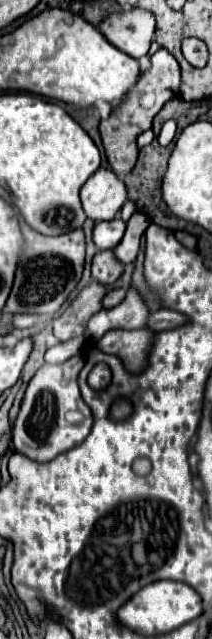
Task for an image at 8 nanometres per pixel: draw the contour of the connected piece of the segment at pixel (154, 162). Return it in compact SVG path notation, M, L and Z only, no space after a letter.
M154 139L148 147L142 147L142 149L140 149L140 157L138 157L138 163L136 163L134 171L124 177L124 183L126 183L126 189L128 189L128 199L134 201L134 203L136 203L136 209L138 209L140 213L148 215L148 219L150 219L152 223L156 223L156 225L160 225L160 227L166 227L166 229L170 229L170 231L184 229L184 231L188 231L188 233L194 233L196 225L186 223L186 221L174 217L174 215L168 211L168 207L166 207L166 203L162 201L162 197L160 197L160 183L158 183L158 181L160 181L160 177L164 177L166 163L168 163L168 157L170 157L172 149L174 149L172 143L170 143L168 147L160 147L160 143L158 143L156 139Z

